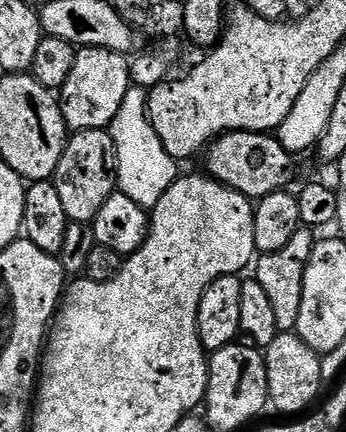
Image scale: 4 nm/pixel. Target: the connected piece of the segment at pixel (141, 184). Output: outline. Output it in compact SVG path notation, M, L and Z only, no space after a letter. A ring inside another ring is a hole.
M131 85L130 91L124 96L124 104L120 104L120 112L116 112L108 129L116 144L118 157L117 189L132 196L136 204L152 208L160 200L160 196L168 192L174 179L179 177L180 170L175 155L164 148L160 136L156 136L156 128L152 128L150 113L146 110L147 97L147 91L143 87Z

